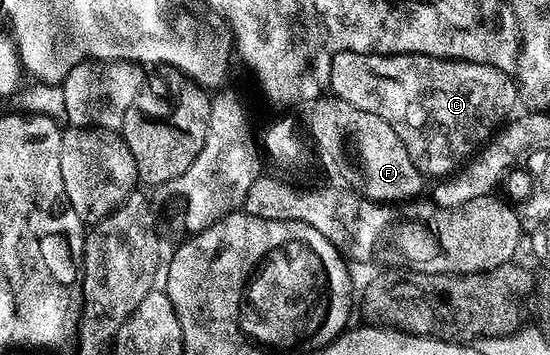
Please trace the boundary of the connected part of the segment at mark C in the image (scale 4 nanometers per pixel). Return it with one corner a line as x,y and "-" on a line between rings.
343,51
330,61
326,72
326,83
327,86
332,86
331,94
335,98
348,103
358,111
374,113
378,117
382,117
382,121
386,121
386,125
390,125
390,129
394,129
394,133
398,133
402,145
406,145
406,153
410,153
410,161
414,161
416,168
426,177
432,177
432,175
436,175
435,177
450,176
461,164
472,159
513,114
512,106
515,105
516,99
518,103
518,87
509,72
499,71
481,63
467,63
461,59
435,59
429,55
367,55
366,53

